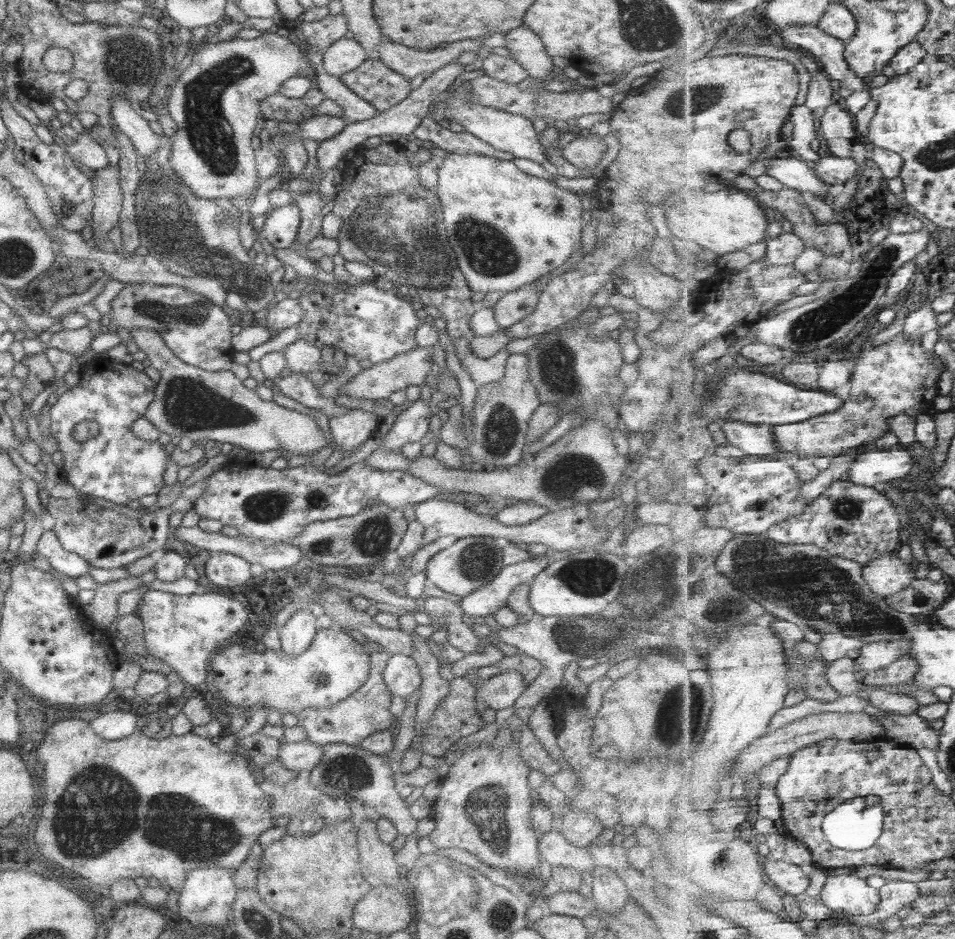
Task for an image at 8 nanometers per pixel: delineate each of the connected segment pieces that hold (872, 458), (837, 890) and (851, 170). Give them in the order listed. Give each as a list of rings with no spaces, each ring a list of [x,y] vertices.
[[[897,445],[886,450],[873,448],[852,460],[848,474],[855,484],[879,487],[897,478],[907,478],[915,460],[911,448]]]
[[[852,872],[848,876],[829,876],[820,895],[820,900],[827,907],[835,911],[842,911],[846,916],[870,915],[877,910],[881,902],[881,892],[877,888],[871,888],[865,884],[865,878],[854,876]]]
[[[827,154],[815,162],[814,170],[817,176],[827,184],[845,184],[851,178],[862,175],[861,164],[851,157],[839,158],[837,156]]]

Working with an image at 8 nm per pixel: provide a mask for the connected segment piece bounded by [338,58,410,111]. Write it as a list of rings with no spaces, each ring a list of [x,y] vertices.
[[[365,59],[338,79],[378,111],[387,110],[409,94],[409,80],[387,68],[379,59]]]

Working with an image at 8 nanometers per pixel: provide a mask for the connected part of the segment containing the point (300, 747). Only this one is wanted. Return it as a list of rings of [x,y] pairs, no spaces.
[[[307,740],[290,742],[278,746],[276,758],[283,768],[293,772],[307,773],[319,762],[324,745],[319,746]]]

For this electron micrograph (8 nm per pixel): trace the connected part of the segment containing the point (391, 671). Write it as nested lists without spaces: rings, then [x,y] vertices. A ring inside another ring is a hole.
[[[391,655],[385,664],[382,679],[392,696],[407,698],[420,687],[420,673],[411,656]]]

